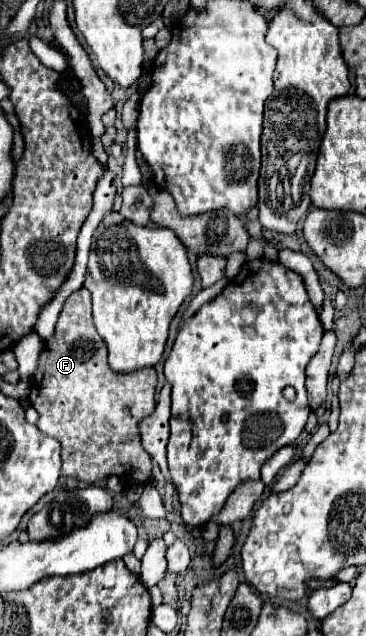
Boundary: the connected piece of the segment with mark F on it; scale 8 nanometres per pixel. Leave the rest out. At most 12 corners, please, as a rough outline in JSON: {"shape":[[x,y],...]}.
{"shape":[[73,292],[29,402],[81,482],[147,484],[155,368],[117,374]]}

